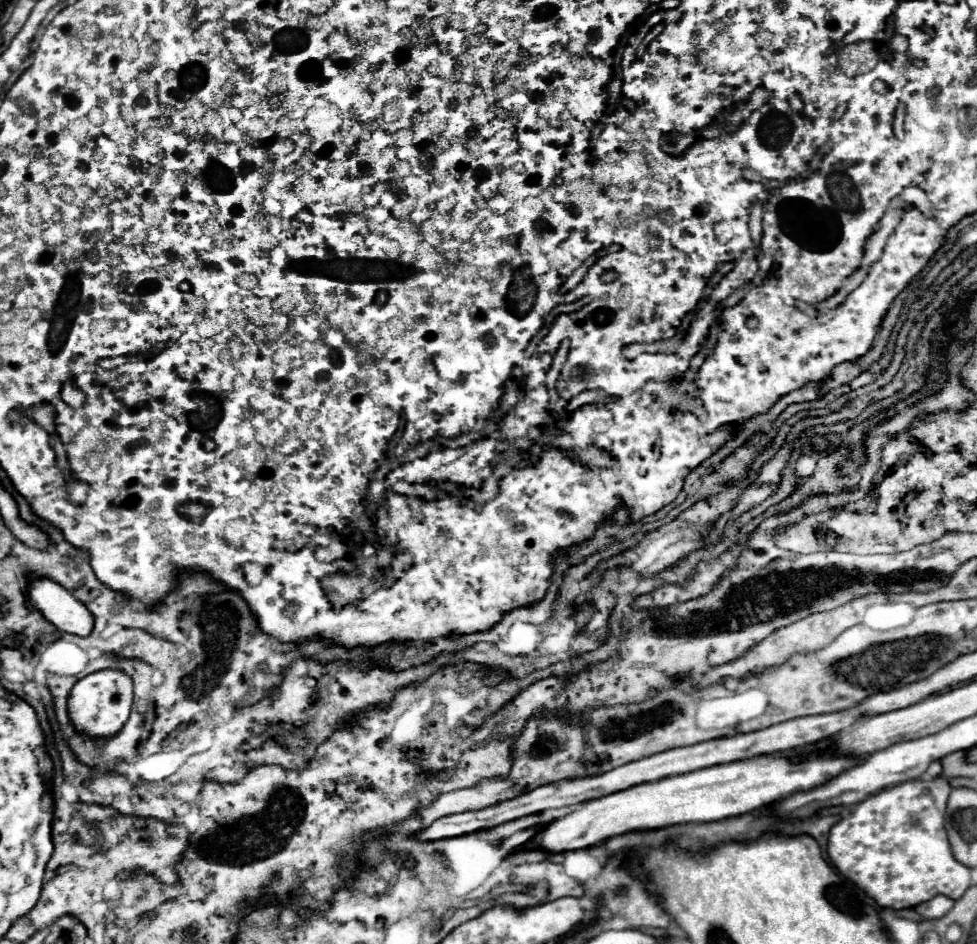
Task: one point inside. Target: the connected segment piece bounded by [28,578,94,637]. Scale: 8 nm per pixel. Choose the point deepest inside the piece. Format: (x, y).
(58, 605)

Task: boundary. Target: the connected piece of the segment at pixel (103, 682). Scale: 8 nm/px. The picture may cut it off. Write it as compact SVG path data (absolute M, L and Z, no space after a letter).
M100 669L96 673L90 673L90 675L78 679L72 689L72 695L68 699L68 711L70 711L70 719L72 719L74 727L78 727L78 731L86 731L90 737L116 735L122 729L122 725L126 723L130 709L132 709L132 679L120 669Z

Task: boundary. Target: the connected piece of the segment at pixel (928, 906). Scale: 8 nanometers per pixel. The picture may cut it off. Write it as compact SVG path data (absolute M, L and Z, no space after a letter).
M936 895L934 899L916 905L916 913L922 915L924 919L940 919L944 913L948 913L948 907L952 907L952 899L946 895Z

